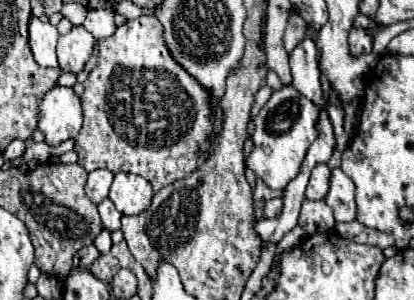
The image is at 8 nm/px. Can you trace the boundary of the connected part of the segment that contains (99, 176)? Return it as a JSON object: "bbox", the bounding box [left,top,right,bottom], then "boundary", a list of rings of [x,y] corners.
{"bbox":[86,170,114,204],"boundary":[[[94,170],[94,172],[90,172],[88,182],[86,182],[86,196],[94,204],[100,204],[104,198],[108,198],[112,178],[114,178],[114,174],[110,170]]]}

